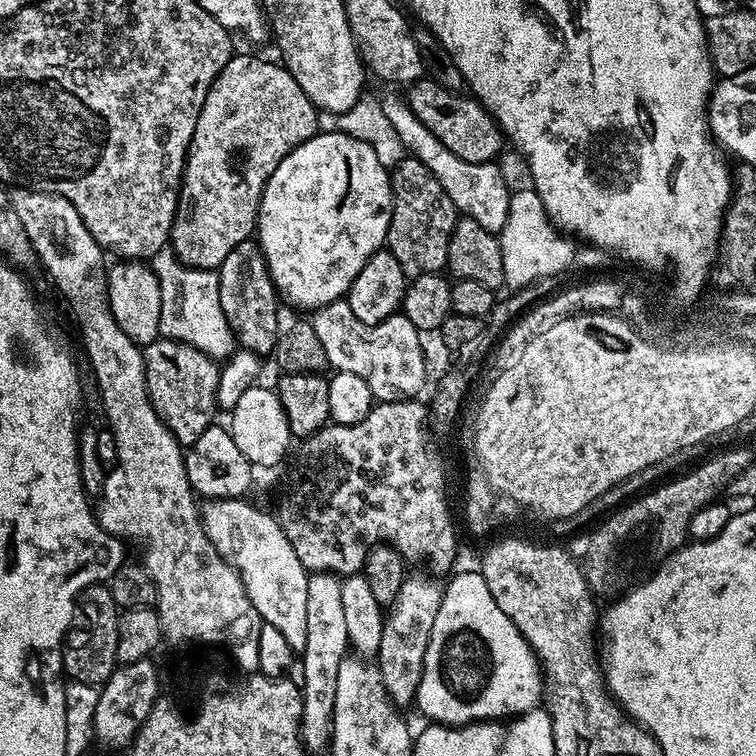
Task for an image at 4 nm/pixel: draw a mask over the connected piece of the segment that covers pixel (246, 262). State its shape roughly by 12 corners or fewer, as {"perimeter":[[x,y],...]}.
{"perimeter":[[238,242],[218,271],[237,345],[275,349],[281,301],[264,251]]}

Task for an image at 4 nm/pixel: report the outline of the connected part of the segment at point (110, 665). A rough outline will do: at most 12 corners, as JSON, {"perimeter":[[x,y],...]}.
{"perimeter":[[107,583],[76,597],[64,676],[102,686],[118,667]]}

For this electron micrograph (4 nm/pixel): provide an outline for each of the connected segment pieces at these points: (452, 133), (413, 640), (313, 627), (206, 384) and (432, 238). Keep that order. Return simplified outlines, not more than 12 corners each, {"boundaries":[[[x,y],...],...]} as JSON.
{"boundaries":[[[428,79],[406,92],[418,122],[466,162],[506,137],[479,100]],[[405,575],[374,657],[401,710],[416,699],[441,581]],[[308,577],[299,653],[300,737],[332,738],[338,666],[349,655],[341,577]],[[157,338],[143,345],[154,410],[182,446],[213,427],[221,365]],[[413,156],[391,169],[386,251],[443,273],[458,213]]]}

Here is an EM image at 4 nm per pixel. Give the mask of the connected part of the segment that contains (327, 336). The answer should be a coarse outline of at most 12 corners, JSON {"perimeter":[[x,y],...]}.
{"perimeter":[[347,299],[311,313],[329,365],[377,401],[421,395],[419,330],[358,322]]}

